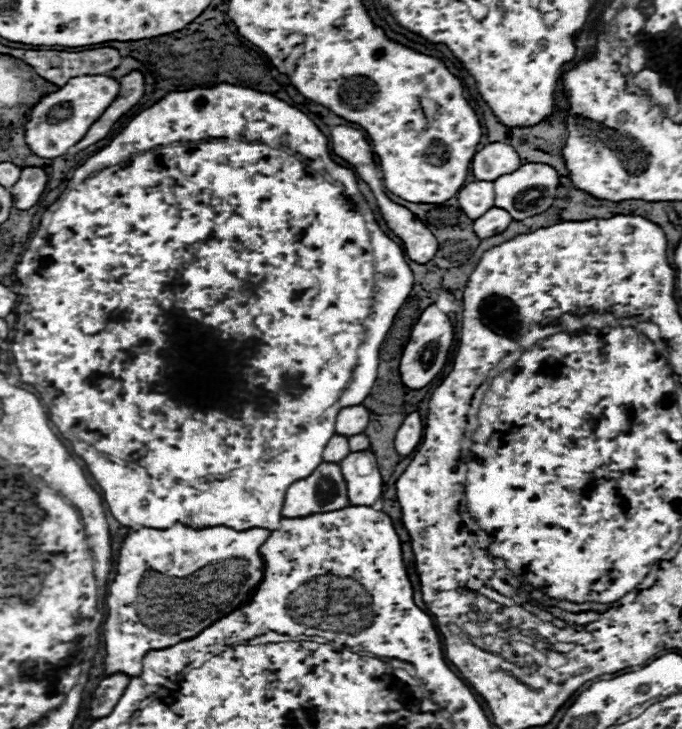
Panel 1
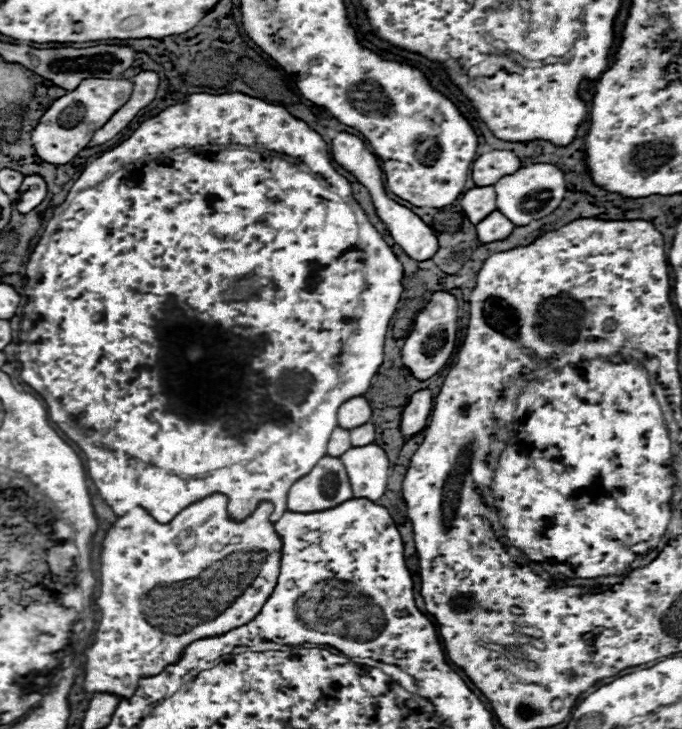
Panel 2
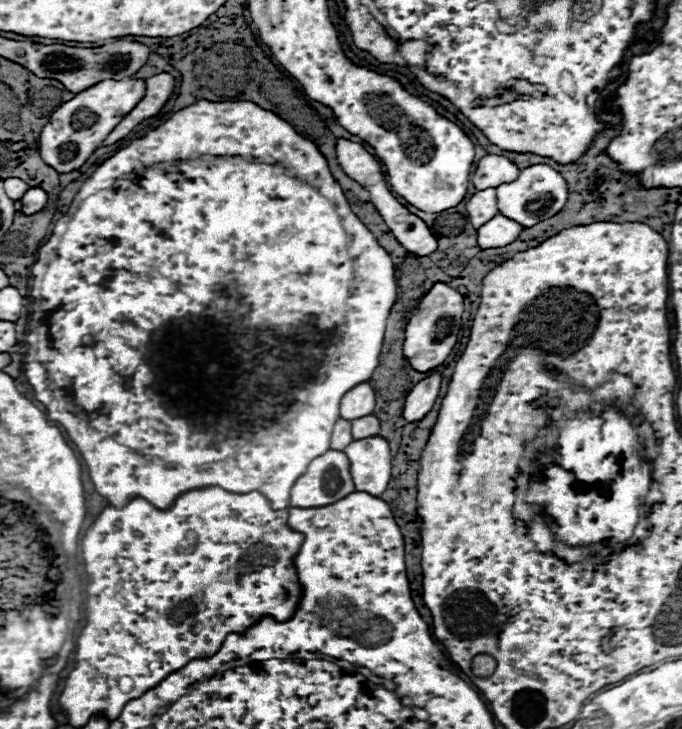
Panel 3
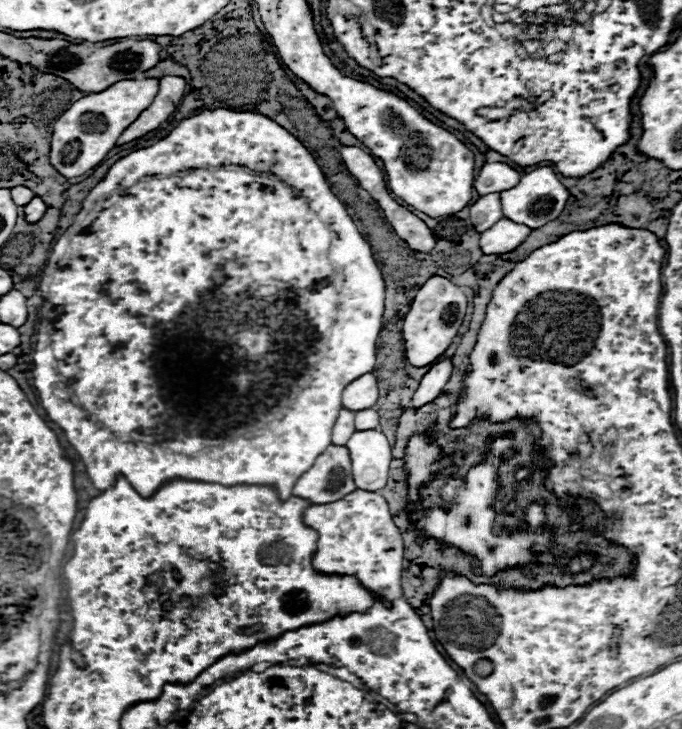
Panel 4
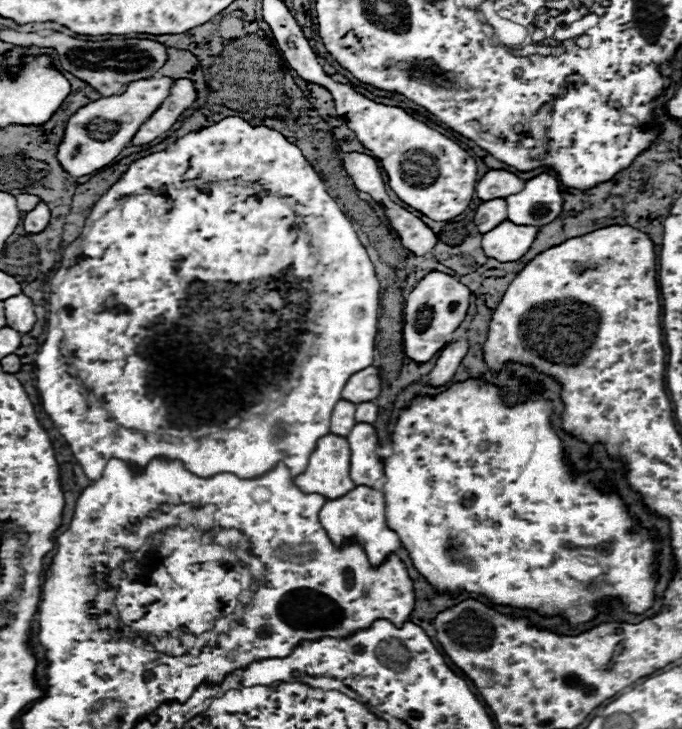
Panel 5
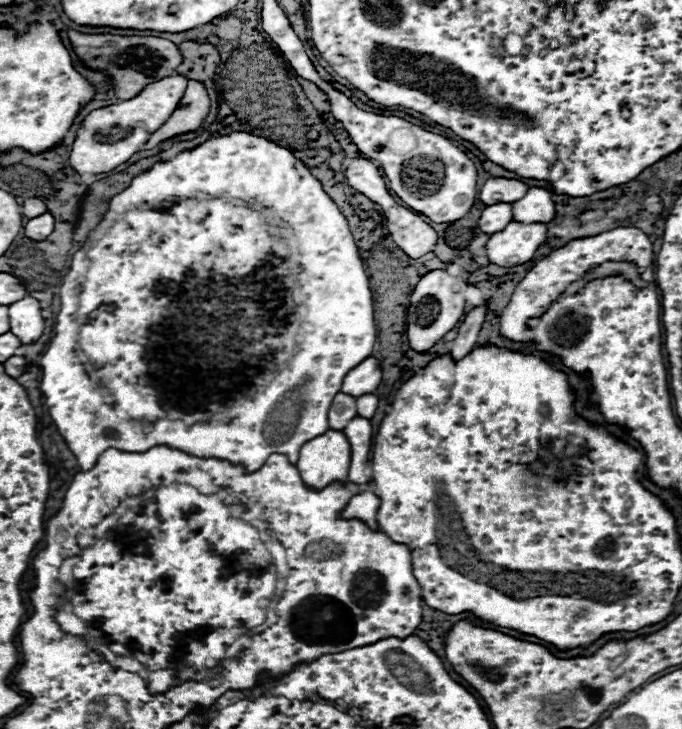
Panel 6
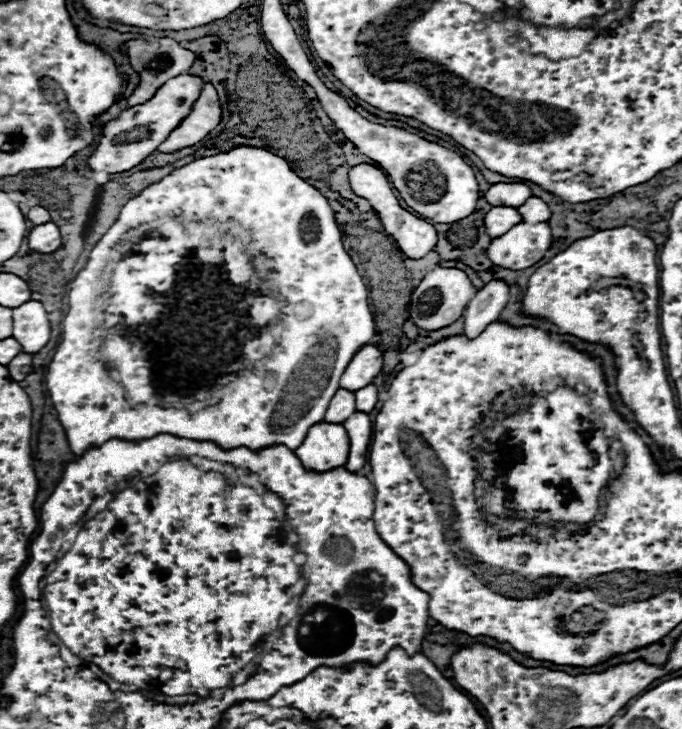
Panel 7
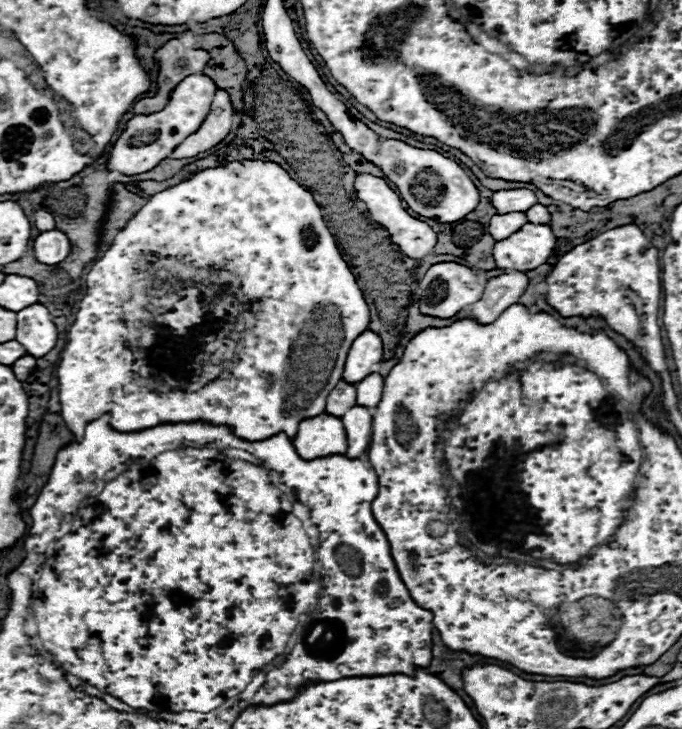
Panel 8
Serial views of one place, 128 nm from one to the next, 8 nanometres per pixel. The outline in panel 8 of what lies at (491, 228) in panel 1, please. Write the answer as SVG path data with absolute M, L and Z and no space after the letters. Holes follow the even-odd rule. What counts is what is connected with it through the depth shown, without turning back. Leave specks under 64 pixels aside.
M526 222L512 236L498 240L492 248L492 256L502 270L526 272L544 264L552 254L554 244L556 238L548 224Z

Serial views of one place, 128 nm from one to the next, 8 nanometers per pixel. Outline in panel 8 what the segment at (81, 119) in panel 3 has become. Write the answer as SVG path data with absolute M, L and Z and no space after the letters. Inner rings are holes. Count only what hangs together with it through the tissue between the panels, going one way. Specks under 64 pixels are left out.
M192 74L192 76L186 76L172 90L172 96L164 110L154 112L154 114L134 114L134 118L126 122L124 130L120 132L118 140L112 144L108 152L108 158L106 158L108 170L116 170L126 176L152 170L160 160L168 158L168 154L176 148L176 144L180 144L188 134L198 130L198 126L204 122L210 110L216 90L218 90L216 84L208 76Z

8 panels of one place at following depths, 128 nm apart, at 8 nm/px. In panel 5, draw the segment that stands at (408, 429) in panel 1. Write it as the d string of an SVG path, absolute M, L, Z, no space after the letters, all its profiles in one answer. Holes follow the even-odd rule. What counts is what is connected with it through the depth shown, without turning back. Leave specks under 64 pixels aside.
M466 342L448 344L440 352L440 358L436 360L434 368L430 370L430 386L438 388L438 386L444 386L446 382L450 382L452 376L456 374L456 370L458 370L462 358L466 356L466 352L468 352L468 344Z

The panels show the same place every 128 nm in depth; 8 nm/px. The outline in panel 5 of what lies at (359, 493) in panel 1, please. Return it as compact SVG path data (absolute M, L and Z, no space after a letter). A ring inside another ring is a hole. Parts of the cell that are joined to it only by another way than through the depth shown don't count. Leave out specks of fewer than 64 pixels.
M356 424L348 434L350 444L350 478L356 486L376 488L384 478L382 458L378 456L378 434L372 424Z

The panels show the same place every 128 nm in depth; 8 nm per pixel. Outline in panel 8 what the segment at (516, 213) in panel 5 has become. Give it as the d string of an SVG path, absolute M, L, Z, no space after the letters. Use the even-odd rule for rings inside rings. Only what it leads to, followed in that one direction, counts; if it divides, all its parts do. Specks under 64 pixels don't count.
M534 204L532 208L528 208L526 216L528 216L528 222L532 222L532 224L548 224L550 222L550 212L542 204Z

